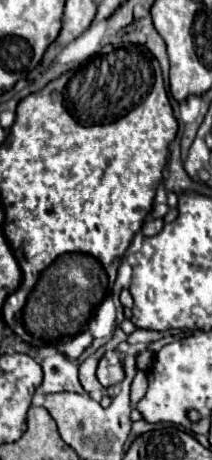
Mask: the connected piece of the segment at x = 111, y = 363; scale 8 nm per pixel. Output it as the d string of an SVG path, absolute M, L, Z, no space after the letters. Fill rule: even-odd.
M106 351L102 355L98 369L96 369L96 377L104 387L110 387L110 385L116 385L122 381L122 377L124 377L122 361L116 357L114 351Z

